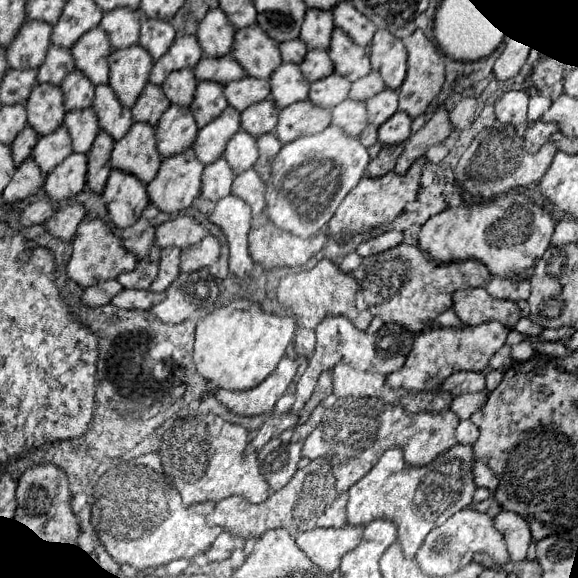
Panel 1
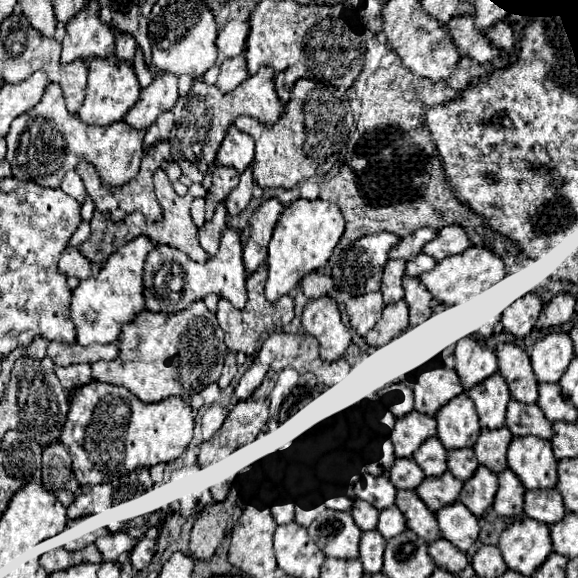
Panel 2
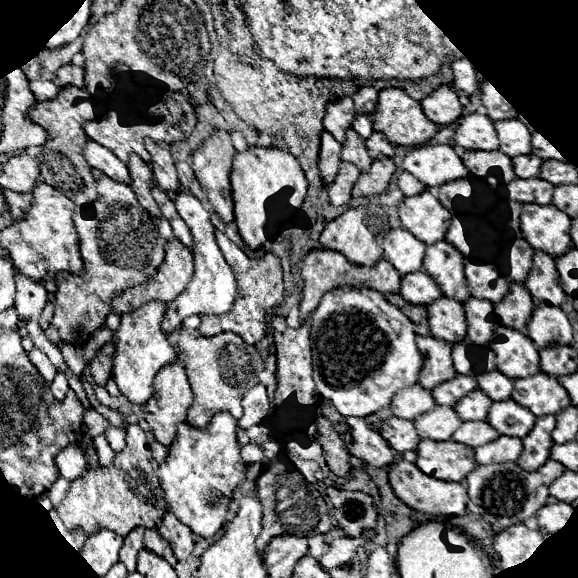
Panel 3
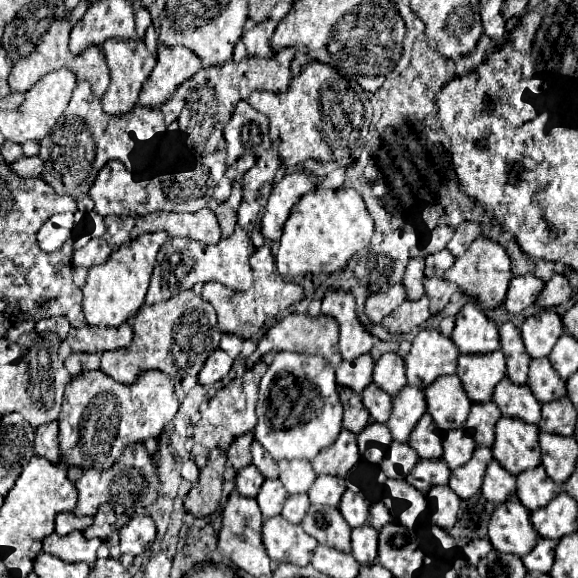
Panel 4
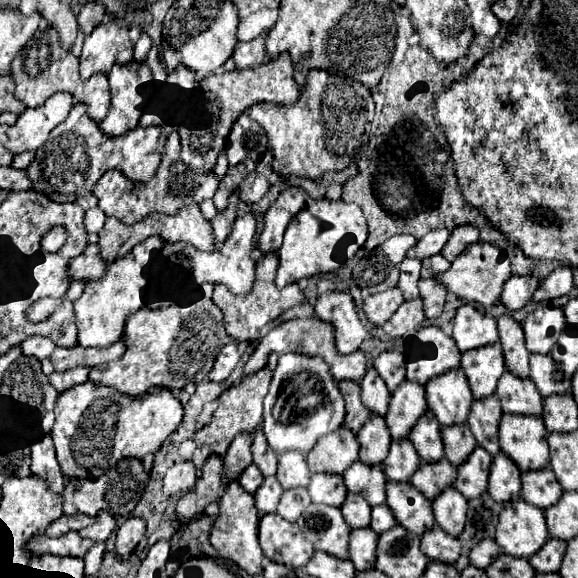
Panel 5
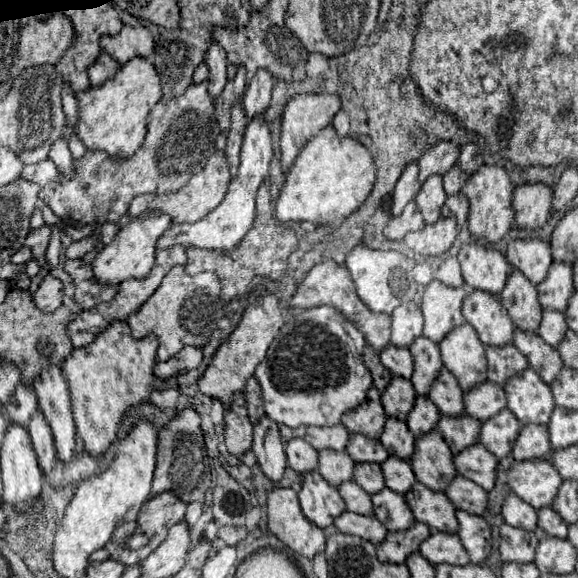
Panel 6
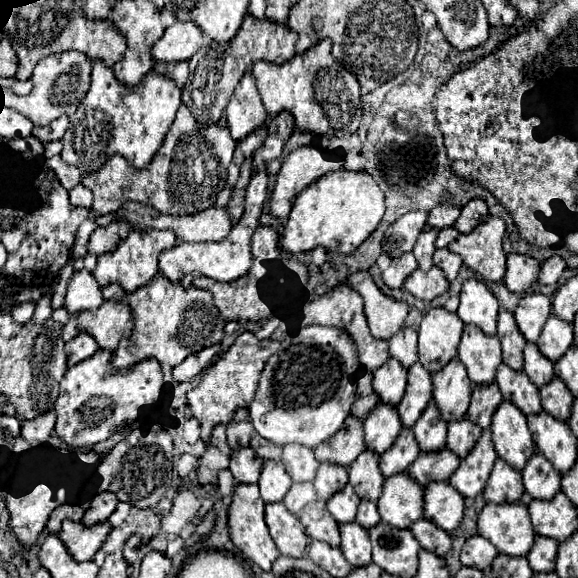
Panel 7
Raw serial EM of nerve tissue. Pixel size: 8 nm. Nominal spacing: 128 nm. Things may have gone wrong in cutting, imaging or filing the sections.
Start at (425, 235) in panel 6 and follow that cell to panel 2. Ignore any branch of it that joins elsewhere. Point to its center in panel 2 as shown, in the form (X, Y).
(395, 317)

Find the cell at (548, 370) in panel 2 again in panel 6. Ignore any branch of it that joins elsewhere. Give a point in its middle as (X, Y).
(534, 258)

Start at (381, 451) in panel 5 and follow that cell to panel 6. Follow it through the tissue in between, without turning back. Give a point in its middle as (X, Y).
(398, 398)

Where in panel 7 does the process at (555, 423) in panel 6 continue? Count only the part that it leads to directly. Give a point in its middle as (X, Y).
(540, 479)

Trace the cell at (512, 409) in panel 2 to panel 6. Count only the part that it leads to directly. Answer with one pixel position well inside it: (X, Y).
(546, 360)

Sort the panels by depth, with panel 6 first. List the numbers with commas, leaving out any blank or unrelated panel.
6, 3, 7, 1, 4, 5, 2

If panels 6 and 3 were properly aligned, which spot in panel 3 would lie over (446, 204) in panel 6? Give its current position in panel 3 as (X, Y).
(364, 136)

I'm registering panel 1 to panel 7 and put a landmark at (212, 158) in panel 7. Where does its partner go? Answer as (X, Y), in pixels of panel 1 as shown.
(321, 447)

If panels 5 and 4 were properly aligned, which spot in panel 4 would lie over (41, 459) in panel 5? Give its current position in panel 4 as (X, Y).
(47, 457)

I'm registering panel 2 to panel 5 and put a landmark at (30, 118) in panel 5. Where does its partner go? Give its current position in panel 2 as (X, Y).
(11, 89)

